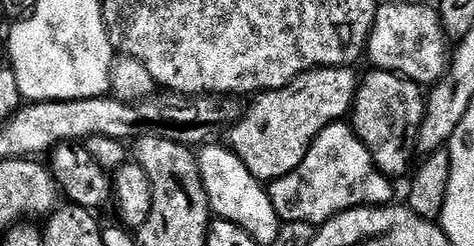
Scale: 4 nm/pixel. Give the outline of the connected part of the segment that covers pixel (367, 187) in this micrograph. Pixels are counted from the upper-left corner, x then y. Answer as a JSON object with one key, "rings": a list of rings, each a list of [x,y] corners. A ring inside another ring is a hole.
{"rings":[[[337,121],[312,142],[312,148],[298,169],[275,180],[273,187],[276,188],[271,188],[270,194],[281,220],[319,225],[355,207],[391,204],[392,183],[393,180],[377,166],[375,156],[352,123]]]}

